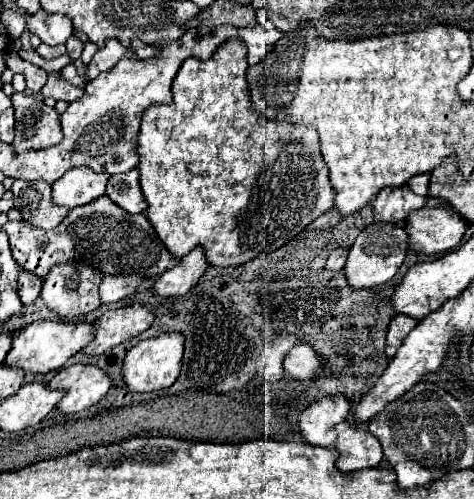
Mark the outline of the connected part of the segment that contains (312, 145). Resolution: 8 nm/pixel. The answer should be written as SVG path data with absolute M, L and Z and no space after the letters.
M238 39L226 41L218 51L208 59L186 59L176 73L172 81L172 103L170 105L152 105L148 111L144 111L142 127L138 135L138 171L140 171L140 187L144 187L144 199L148 203L146 219L156 229L160 241L166 245L166 249L177 259L187 255L194 247L202 247L206 253L206 263L216 267L238 267L246 261L254 259L260 253L272 253L280 249L286 241L296 237L306 225L316 221L320 215L324 215L328 209L332 209L334 203L334 191L330 191L330 181L326 175L326 165L322 163L322 155L318 151L318 133L314 127L294 127L284 121L270 121L250 107L250 93L246 83L246 49Z

